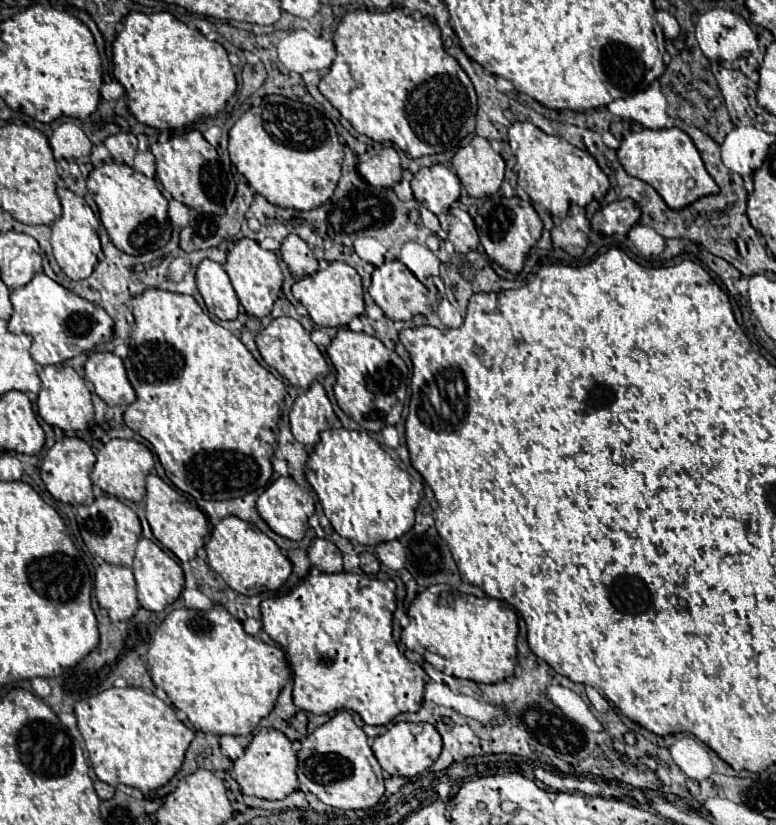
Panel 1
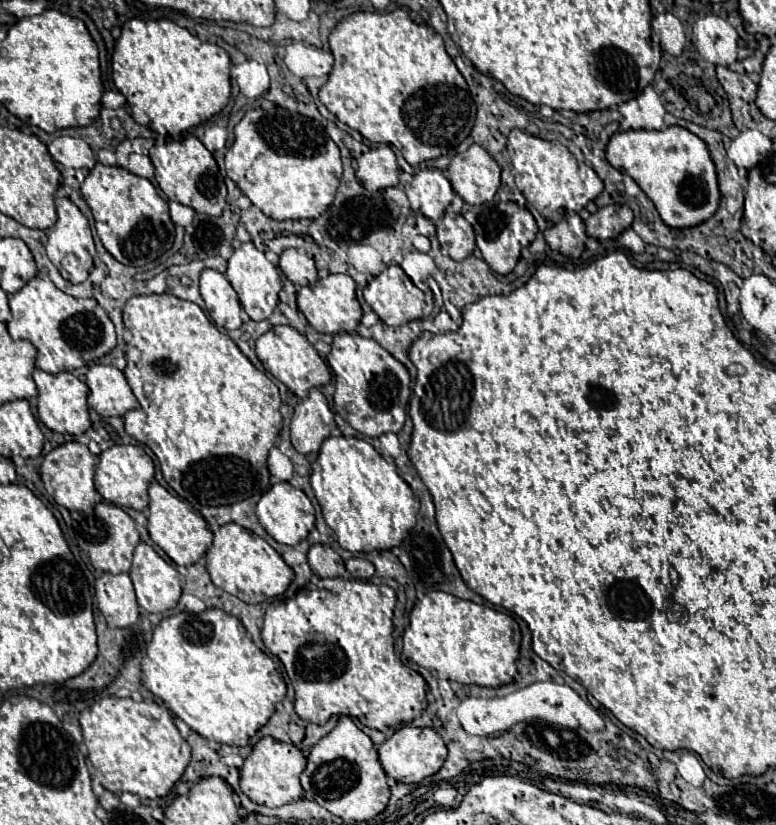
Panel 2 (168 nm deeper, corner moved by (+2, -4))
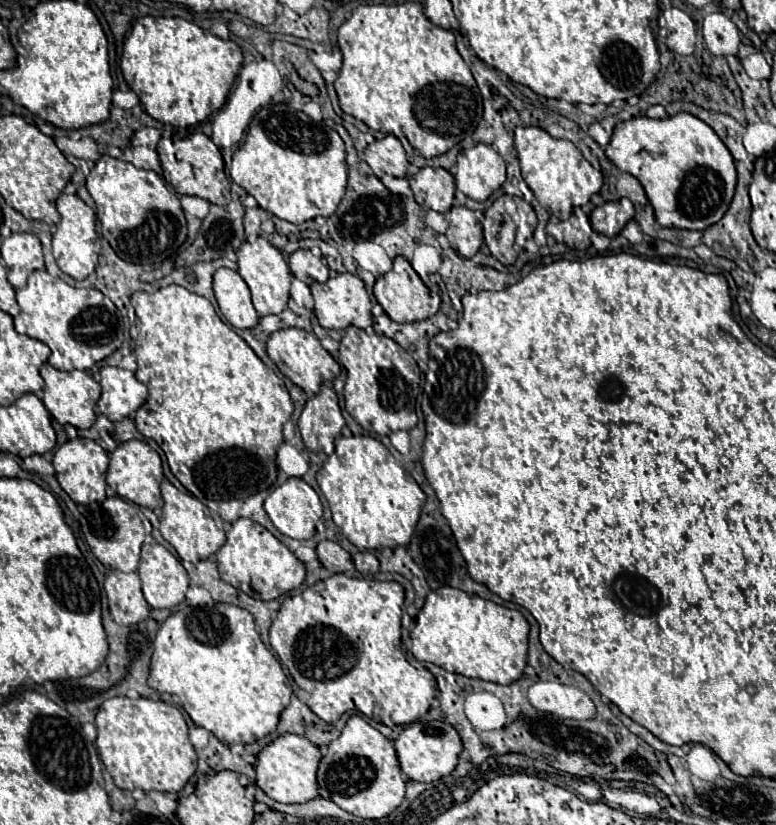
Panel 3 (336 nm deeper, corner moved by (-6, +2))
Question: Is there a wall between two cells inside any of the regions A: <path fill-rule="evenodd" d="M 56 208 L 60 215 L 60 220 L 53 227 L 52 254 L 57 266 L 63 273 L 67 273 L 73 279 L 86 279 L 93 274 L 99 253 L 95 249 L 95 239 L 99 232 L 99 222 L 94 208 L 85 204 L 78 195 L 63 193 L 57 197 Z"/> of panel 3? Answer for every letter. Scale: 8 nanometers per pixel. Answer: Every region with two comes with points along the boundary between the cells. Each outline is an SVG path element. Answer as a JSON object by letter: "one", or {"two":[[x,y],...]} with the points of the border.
{"A":"one"}

